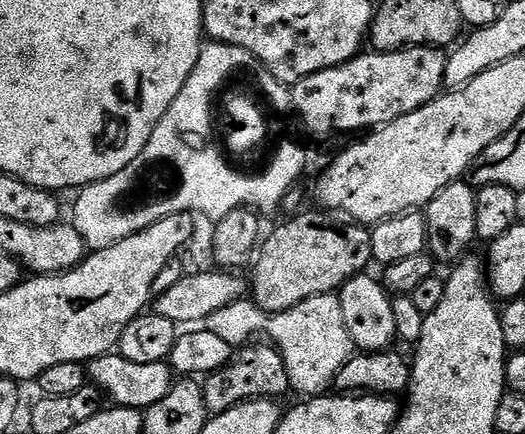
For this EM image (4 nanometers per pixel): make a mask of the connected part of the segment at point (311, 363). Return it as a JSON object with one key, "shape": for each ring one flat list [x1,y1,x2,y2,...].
{"shape":[[319,294,317,297,310,297,309,300,302,301,285,313,269,315,260,309,256,303,249,298,234,302,226,308,221,308,218,312,206,318,203,323,204,329,212,332,213,335,220,337,232,348,241,348,245,346,257,334,266,333,272,345,285,361,285,368,289,374,291,390,299,392,301,396,319,396,328,391,328,388,334,383,337,372,354,357,356,345,349,336,348,329,344,326,344,316,341,313,341,304,338,295]]}

